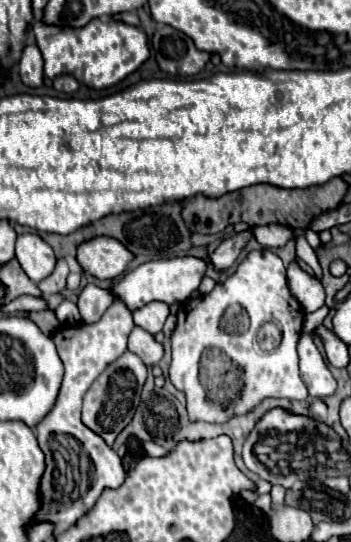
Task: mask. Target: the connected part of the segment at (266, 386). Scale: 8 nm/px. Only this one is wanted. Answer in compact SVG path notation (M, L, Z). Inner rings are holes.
M266 248L250 252L238 264L236 272L228 276L224 282L218 282L210 294L200 298L190 298L184 304L180 304L178 324L172 332L172 360L168 368L168 378L178 390L186 394L186 410L190 422L202 420L210 424L224 424L232 416L252 412L264 398L306 400L308 390L298 374L298 352L296 352L302 322L304 322L304 310L288 288L286 266L282 264L278 254ZM268 322L278 326L280 330L280 342L272 350L264 350L258 344L258 330Z

